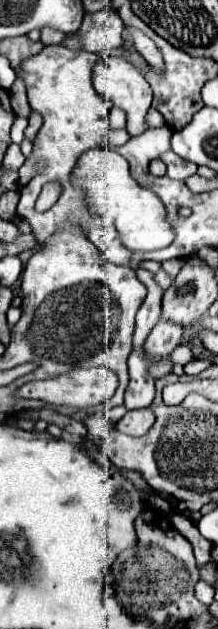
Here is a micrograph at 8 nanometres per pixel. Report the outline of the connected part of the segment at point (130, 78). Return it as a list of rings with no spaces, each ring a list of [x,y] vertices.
[[[103,52],[97,60],[97,64],[93,66],[93,86],[97,90],[97,94],[111,102],[111,106],[121,108],[127,112],[127,132],[129,134],[141,134],[147,126],[145,126],[145,114],[151,106],[151,98],[153,98],[153,90],[147,84],[147,80],[143,78],[143,74],[125,58],[119,56],[111,56],[107,52]]]

